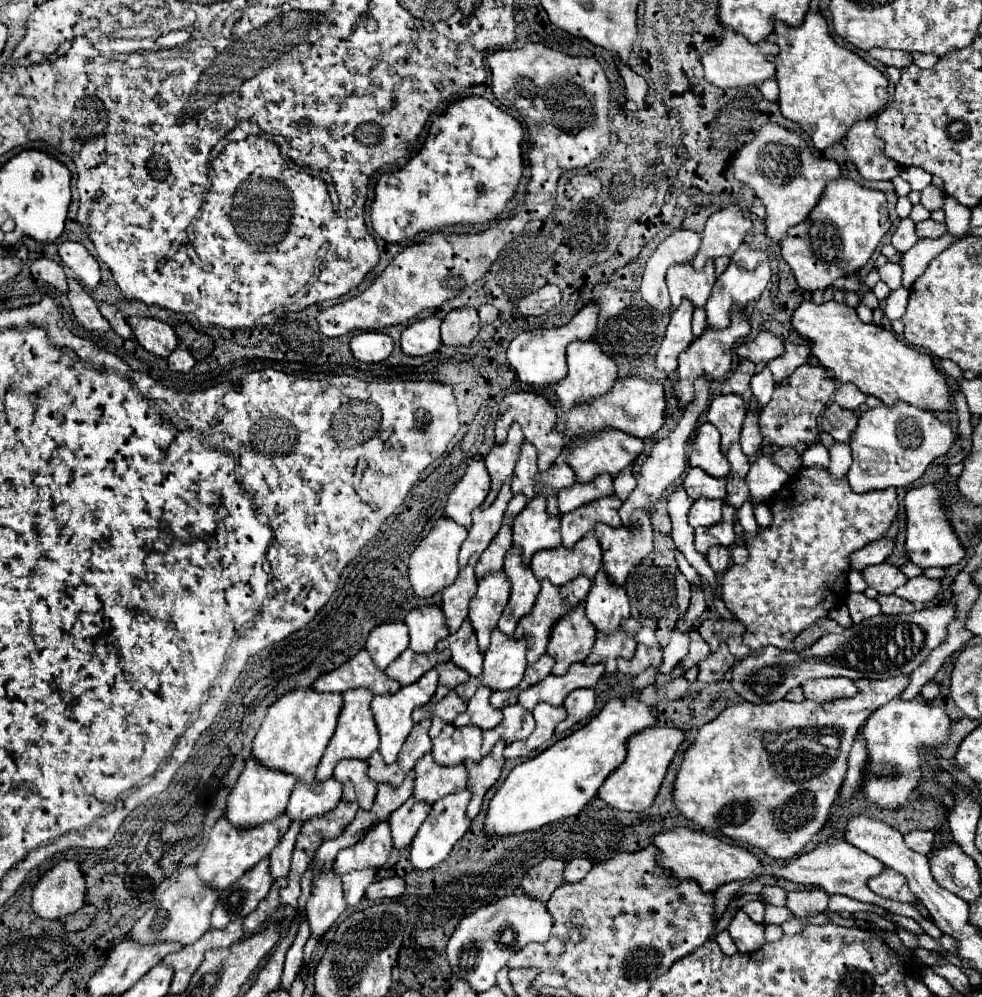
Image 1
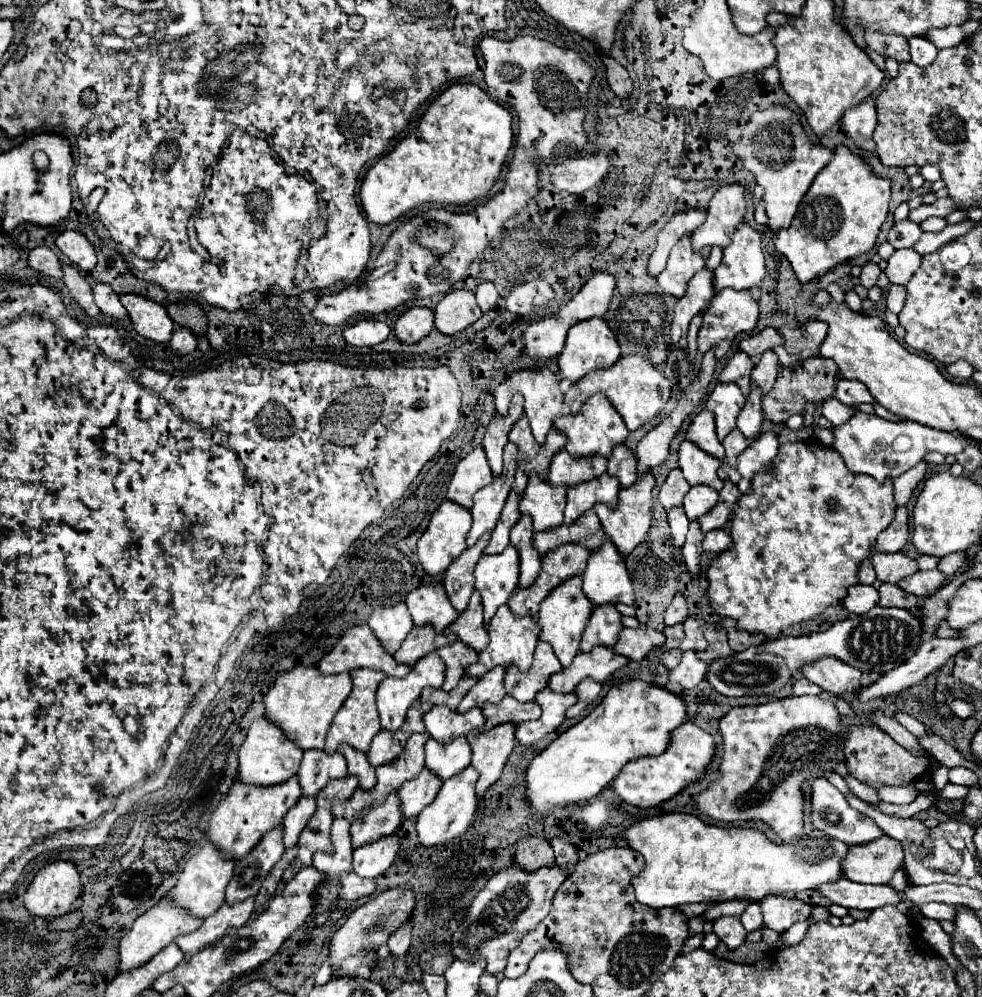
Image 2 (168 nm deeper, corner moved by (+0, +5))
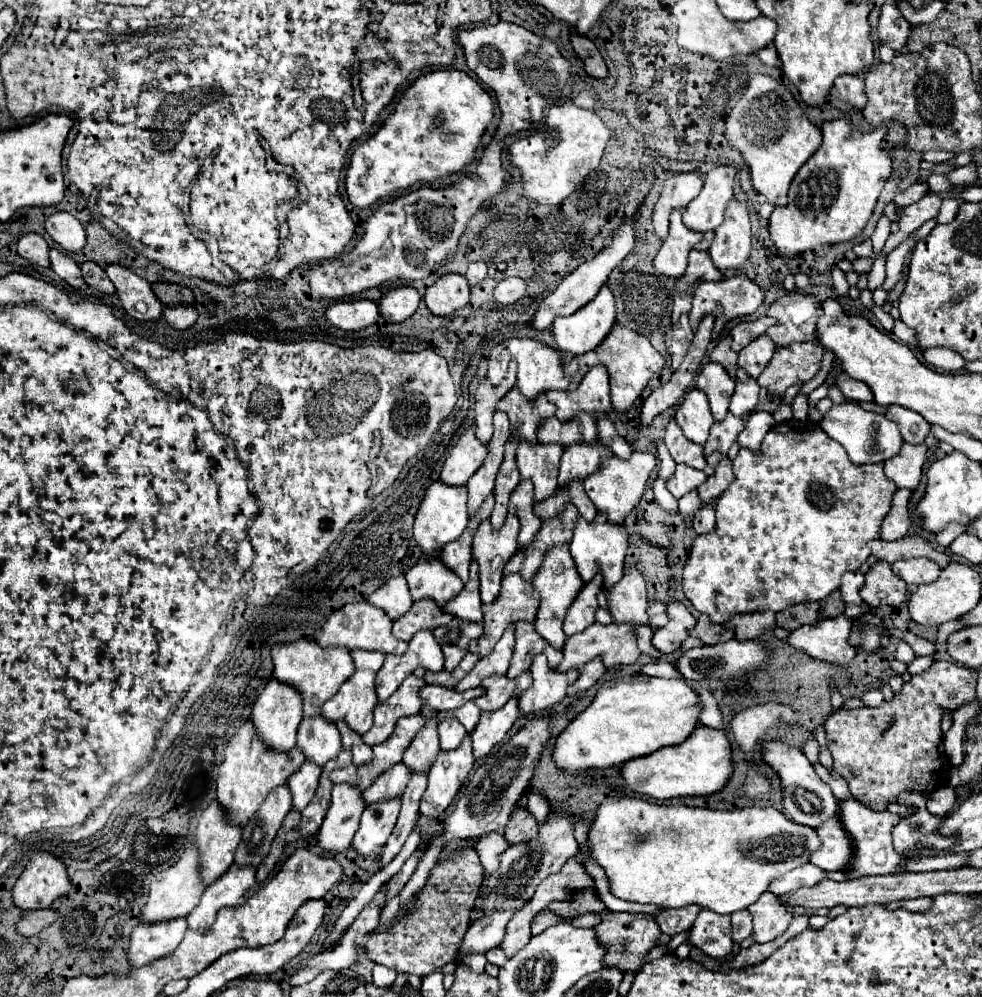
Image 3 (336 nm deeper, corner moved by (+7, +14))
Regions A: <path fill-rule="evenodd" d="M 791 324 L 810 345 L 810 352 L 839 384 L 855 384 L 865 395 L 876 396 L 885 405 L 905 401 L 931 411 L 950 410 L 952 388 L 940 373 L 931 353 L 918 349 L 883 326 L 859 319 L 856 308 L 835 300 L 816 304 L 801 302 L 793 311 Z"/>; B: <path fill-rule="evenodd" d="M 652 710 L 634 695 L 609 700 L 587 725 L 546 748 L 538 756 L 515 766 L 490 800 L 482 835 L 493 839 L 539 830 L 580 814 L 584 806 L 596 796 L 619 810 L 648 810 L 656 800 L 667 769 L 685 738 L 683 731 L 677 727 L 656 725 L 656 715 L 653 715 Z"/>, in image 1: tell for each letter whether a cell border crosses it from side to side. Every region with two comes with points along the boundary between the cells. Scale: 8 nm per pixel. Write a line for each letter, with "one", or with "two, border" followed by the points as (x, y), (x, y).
A: one
B: two, border (655, 725), (637, 730), (626, 740), (623, 759), (606, 776), (596, 790), (596, 795)

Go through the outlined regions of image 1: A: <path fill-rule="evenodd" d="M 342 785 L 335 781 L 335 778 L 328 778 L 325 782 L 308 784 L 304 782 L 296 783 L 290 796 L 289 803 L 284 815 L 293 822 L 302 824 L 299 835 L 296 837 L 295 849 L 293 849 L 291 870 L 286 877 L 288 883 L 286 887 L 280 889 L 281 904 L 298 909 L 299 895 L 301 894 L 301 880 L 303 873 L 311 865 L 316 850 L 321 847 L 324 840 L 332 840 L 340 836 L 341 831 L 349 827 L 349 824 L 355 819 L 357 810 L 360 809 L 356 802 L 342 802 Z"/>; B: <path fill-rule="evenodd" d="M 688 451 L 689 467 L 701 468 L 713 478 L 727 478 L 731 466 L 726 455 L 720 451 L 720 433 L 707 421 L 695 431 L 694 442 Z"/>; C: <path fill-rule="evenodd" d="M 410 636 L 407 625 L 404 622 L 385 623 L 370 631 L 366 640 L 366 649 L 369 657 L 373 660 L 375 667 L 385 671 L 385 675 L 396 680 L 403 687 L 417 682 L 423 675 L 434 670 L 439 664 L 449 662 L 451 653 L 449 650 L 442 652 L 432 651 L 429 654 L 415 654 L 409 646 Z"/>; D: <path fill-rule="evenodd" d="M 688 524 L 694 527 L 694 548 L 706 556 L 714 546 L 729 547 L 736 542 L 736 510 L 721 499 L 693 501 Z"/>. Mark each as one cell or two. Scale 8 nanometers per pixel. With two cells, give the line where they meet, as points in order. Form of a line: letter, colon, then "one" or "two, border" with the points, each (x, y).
A: two, border (340, 800), (333, 809), (318, 817), (313, 817), (302, 825)
B: one
C: two, border (407, 648), (395, 659), (385, 670)
D: two, border (724, 504), (721, 509), (721, 518), (717, 523), (694, 527)

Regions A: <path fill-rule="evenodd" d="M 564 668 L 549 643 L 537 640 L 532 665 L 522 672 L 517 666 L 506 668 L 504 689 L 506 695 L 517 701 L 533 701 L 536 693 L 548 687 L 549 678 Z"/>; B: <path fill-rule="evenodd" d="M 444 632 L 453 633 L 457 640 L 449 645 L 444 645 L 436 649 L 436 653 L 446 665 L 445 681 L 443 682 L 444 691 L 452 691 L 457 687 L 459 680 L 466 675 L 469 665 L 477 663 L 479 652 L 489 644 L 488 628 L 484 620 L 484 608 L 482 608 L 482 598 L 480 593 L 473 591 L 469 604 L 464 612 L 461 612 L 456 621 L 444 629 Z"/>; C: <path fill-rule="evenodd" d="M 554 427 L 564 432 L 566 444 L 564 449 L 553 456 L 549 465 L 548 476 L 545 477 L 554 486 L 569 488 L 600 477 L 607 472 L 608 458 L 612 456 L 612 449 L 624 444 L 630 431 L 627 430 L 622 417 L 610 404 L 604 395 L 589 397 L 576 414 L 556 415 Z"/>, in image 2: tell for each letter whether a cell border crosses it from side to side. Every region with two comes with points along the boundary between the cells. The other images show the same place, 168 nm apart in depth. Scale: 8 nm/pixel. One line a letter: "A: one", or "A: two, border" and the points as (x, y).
A: one
B: two, border (457, 639), (462, 640), (478, 652)
C: two, border (564, 447), (571, 455), (578, 458), (586, 458), (591, 455), (601, 455), (607, 458)

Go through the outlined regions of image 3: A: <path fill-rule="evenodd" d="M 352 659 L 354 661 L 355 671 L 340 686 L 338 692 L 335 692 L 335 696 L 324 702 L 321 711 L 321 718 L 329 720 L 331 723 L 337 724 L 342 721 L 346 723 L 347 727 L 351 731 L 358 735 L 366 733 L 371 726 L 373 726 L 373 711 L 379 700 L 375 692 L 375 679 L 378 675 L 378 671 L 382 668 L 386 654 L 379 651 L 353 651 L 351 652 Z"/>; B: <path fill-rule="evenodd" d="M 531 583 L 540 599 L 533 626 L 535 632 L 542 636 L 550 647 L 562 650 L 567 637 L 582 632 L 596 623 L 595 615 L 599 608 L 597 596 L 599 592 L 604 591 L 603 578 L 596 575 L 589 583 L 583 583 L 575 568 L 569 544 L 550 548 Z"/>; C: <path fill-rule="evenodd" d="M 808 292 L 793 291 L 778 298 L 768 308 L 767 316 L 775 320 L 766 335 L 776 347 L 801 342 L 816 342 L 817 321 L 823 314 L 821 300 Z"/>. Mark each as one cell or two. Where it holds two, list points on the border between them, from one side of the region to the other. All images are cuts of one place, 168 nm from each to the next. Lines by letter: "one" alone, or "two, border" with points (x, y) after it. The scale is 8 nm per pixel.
A: one
B: two, border (584, 583), (563, 619), (562, 629), (567, 636)
C: one

